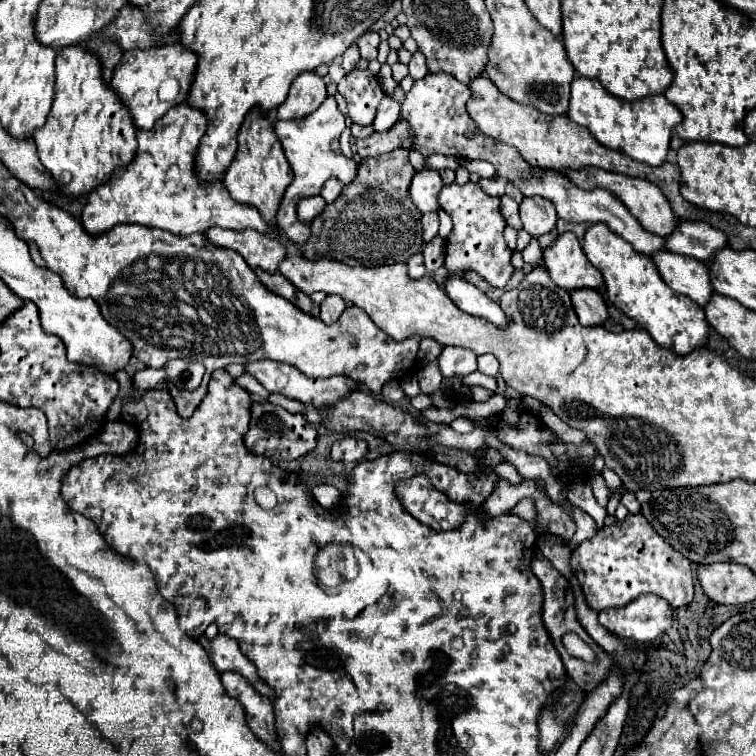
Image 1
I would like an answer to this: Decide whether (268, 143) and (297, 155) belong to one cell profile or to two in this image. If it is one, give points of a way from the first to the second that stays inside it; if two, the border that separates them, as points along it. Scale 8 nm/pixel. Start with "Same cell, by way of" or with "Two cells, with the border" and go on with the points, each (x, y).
Two cells, with the border (274, 222), (281, 198), (284, 196), (288, 185), (293, 181), (292, 167), (290, 167), (284, 153), (284, 148), (276, 135), (275, 123)

